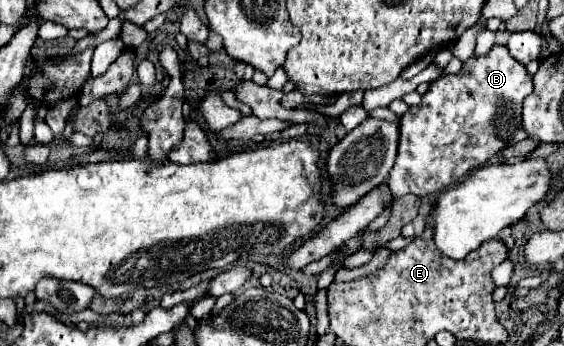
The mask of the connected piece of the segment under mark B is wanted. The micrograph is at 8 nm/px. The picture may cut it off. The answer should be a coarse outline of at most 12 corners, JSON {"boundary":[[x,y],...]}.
{"boundary":[[503,44],[401,116],[393,198],[441,192],[529,138]]}

